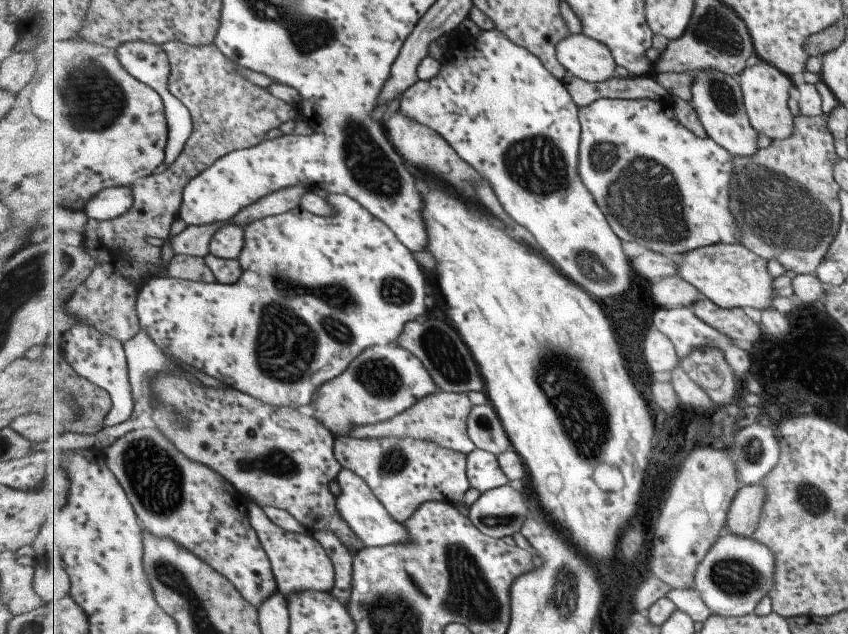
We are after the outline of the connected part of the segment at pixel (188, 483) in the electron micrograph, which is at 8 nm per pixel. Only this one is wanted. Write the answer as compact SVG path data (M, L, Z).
M156 425L129 431L104 451L107 455L109 470L122 483L131 504L148 532L161 538L173 538L183 548L203 558L209 566L213 566L222 576L233 582L233 586L253 606L259 607L265 604L277 592L278 582L275 580L269 555L263 548L255 527L249 522L251 502L229 480L225 480L213 468L187 458Z

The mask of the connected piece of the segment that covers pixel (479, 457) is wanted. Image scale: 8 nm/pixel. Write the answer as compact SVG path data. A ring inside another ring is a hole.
M475 449L467 455L467 474L471 486L482 495L489 490L510 484L496 454L485 449Z

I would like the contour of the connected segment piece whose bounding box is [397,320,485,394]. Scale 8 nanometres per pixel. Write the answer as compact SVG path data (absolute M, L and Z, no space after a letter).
M443 320L407 322L407 326L405 326L397 344L407 348L409 352L415 354L423 362L423 366L426 366L427 370L430 371L435 384L439 386L441 391L457 394L485 391L483 380L481 380L481 372L479 372L469 348L465 346L461 336L447 322L443 322Z

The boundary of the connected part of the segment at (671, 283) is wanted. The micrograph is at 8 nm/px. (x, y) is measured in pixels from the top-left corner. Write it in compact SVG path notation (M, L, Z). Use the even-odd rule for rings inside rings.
M680 276L663 278L649 288L652 288L656 304L662 308L692 307L703 297L695 286Z

